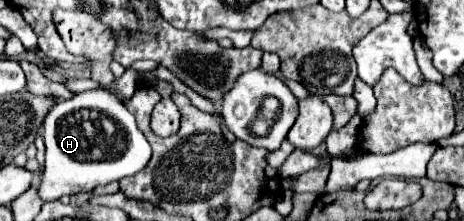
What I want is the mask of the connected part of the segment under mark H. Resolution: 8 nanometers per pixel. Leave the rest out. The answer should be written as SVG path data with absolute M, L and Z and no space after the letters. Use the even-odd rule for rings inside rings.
M102 88L74 94L70 100L60 100L44 120L42 138L46 144L46 164L38 194L44 202L86 194L96 186L134 176L144 170L152 154L146 136L140 134L128 108Z

